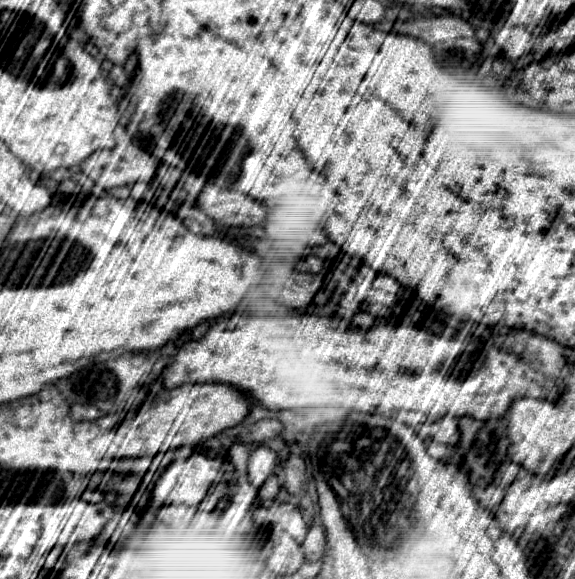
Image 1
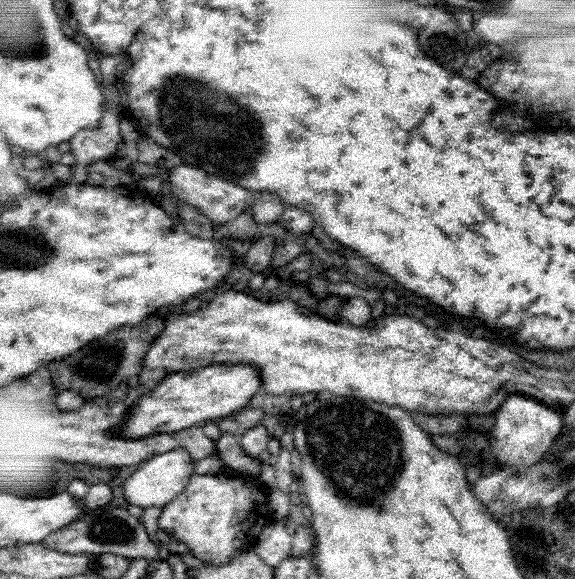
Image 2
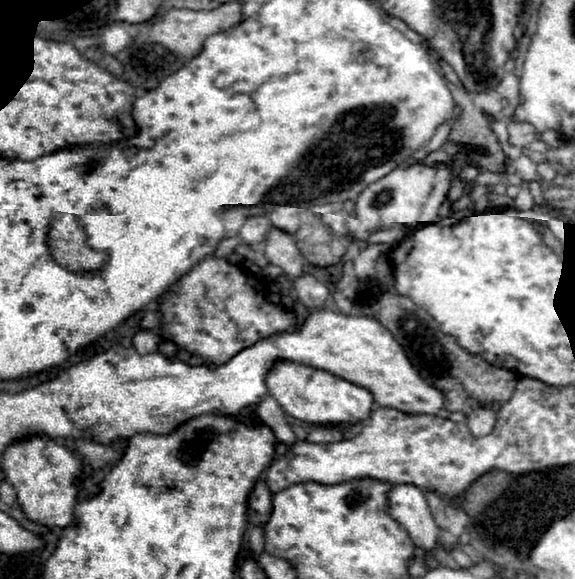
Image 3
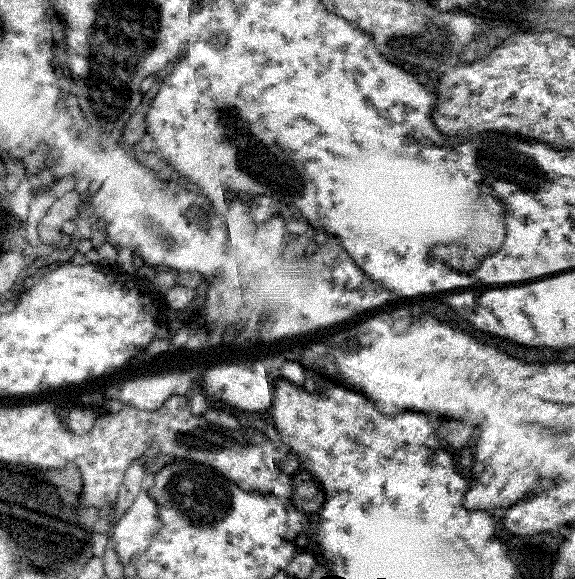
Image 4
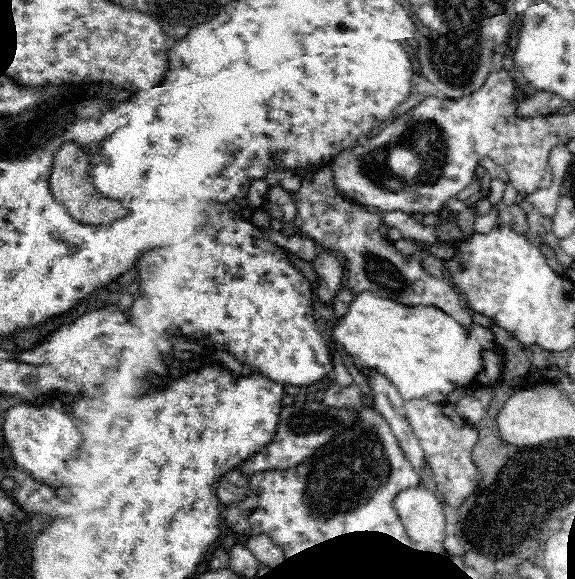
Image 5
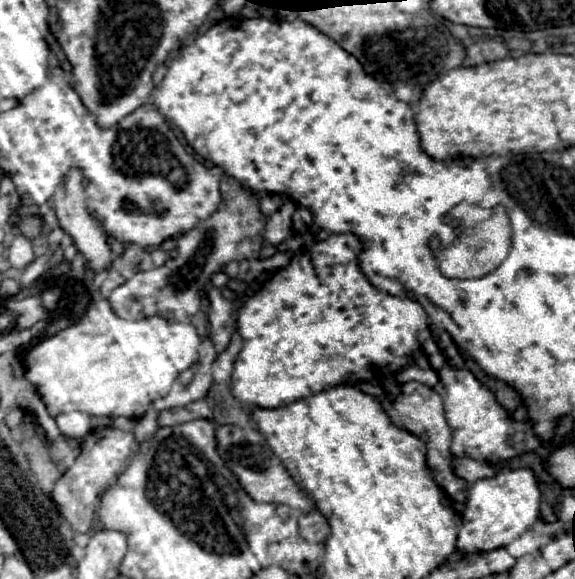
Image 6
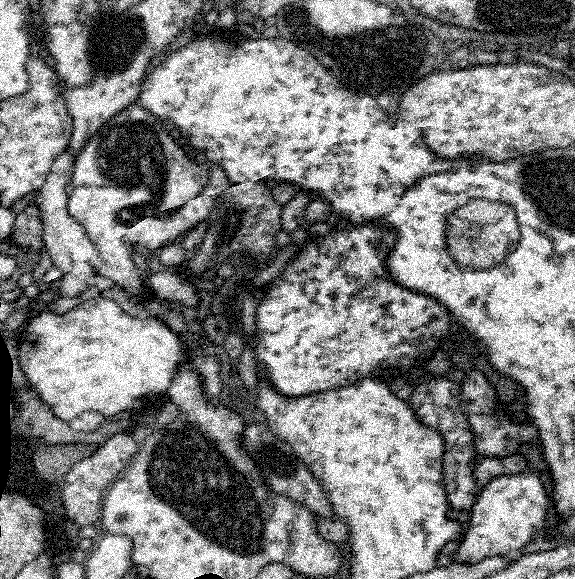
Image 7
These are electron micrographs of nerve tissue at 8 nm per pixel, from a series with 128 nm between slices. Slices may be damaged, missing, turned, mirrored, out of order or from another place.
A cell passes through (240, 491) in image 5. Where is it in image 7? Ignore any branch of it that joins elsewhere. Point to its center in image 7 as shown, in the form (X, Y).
(334, 532)

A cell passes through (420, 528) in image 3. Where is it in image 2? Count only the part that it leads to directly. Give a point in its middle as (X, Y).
(163, 477)

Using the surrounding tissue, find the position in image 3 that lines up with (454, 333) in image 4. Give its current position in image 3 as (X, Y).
(89, 369)

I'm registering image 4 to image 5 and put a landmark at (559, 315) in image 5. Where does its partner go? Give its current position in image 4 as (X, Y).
(6, 366)

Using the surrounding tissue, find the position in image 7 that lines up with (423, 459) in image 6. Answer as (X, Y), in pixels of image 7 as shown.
(436, 455)

